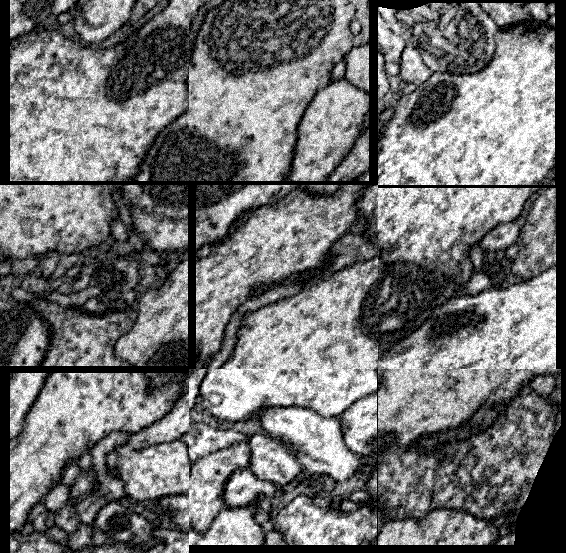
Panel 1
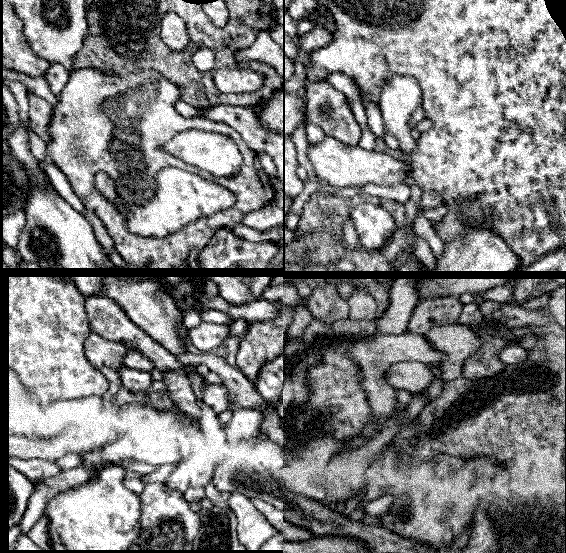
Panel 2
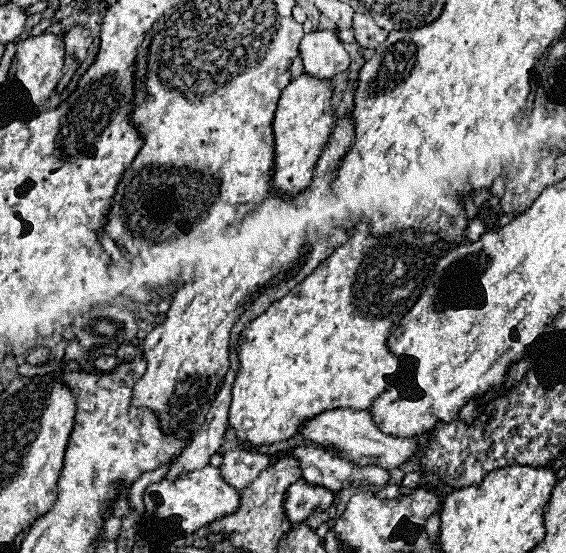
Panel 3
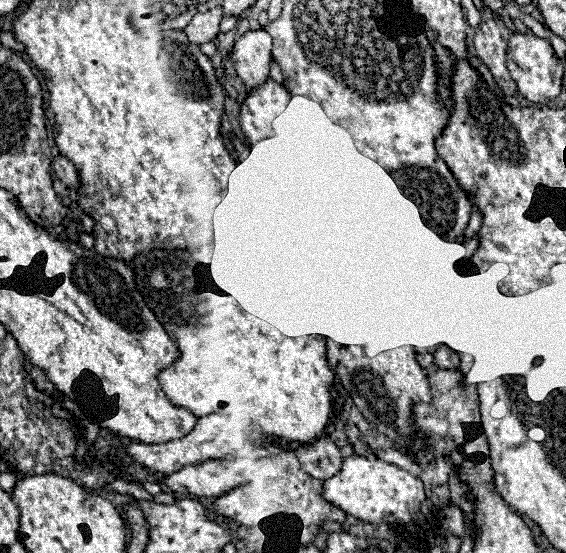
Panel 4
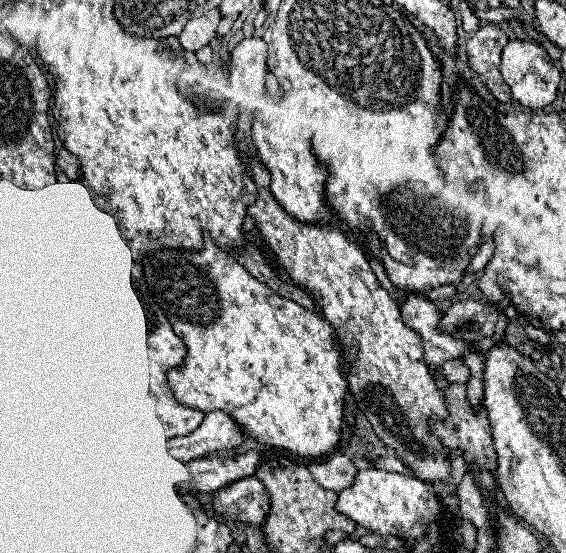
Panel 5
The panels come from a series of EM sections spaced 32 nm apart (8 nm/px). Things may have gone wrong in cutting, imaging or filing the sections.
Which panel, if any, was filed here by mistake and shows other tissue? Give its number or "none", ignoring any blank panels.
2

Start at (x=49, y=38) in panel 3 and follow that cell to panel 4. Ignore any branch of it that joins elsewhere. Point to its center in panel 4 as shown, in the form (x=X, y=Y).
(x=531, y=61)

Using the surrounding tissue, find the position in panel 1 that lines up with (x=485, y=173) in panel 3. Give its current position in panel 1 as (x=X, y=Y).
(x=502, y=238)

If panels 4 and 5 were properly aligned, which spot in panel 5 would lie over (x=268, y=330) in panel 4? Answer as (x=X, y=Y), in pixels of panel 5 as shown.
(x=278, y=341)

